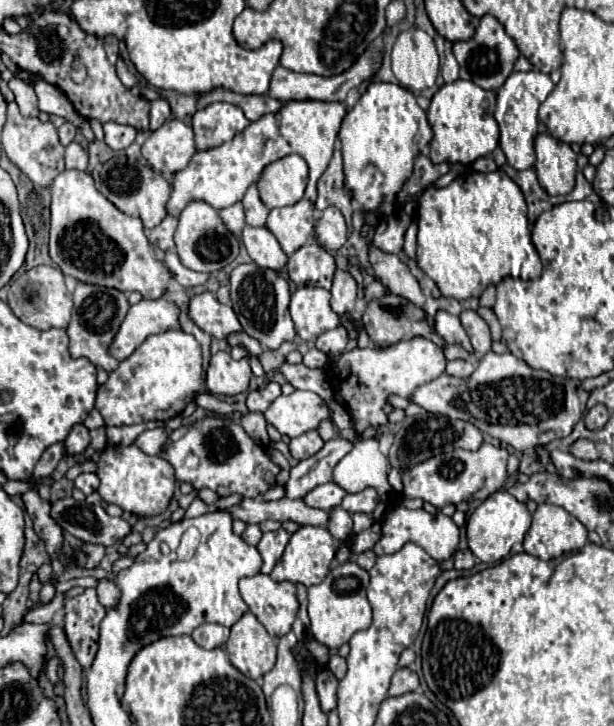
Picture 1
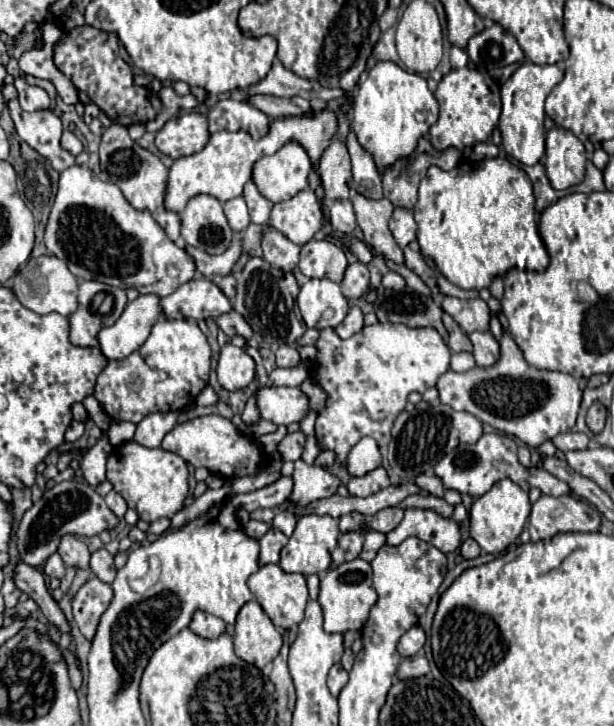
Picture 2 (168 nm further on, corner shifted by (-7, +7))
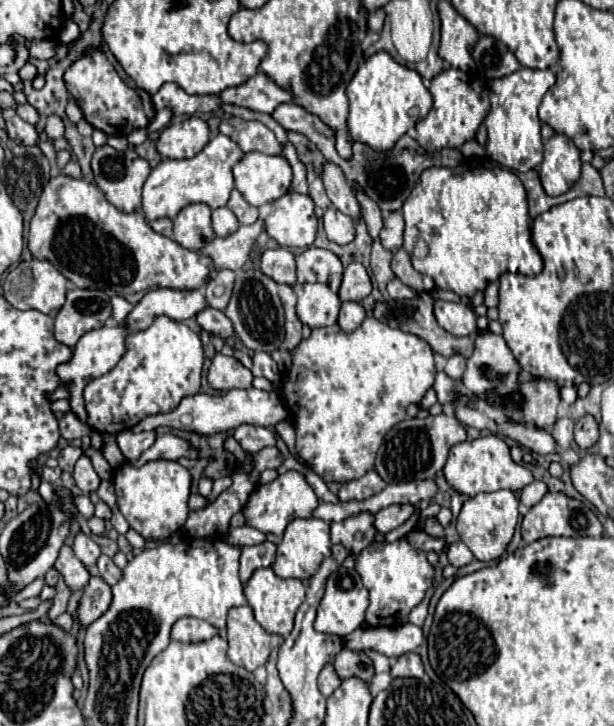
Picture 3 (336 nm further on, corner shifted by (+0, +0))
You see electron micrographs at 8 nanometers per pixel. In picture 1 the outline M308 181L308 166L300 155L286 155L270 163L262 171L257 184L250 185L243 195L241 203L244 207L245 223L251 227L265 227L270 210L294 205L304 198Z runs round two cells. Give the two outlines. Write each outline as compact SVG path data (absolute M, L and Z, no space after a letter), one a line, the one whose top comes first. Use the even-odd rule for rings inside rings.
M290 154L266 166L257 186L262 203L272 210L301 201L308 181L306 161L300 155Z
M257 184L248 187L241 203L244 207L245 223L251 227L265 227L270 210L262 203Z

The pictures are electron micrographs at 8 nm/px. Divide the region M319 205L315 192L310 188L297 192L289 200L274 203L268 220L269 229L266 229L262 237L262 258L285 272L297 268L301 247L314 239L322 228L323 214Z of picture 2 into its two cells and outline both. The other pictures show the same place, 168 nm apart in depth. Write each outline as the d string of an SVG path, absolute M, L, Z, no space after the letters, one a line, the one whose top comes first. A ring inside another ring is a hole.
M310 188L301 190L289 200L274 203L268 226L303 247L322 228L323 214L319 205L315 192Z
M269 227L263 233L262 258L275 268L292 272L298 267L300 252L301 247L298 244L291 242L289 238L275 228Z

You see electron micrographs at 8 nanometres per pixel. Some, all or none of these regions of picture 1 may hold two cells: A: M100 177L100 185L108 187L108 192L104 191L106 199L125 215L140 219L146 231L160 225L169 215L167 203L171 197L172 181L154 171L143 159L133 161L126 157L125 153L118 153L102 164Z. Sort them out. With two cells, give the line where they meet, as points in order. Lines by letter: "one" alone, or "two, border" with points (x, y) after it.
A: one

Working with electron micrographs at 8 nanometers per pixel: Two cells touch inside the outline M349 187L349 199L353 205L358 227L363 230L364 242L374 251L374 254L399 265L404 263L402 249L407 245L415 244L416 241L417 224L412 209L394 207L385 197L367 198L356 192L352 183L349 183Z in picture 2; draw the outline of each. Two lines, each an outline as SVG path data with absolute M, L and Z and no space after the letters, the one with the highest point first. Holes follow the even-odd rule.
M349 183L349 187L349 199L353 205L358 227L363 230L364 242L374 254L399 265L404 263L402 248L397 245L388 228L394 205L385 197L371 199L359 194L352 183Z
M394 207L388 228L400 248L404 249L407 245L415 244L417 224L412 209Z

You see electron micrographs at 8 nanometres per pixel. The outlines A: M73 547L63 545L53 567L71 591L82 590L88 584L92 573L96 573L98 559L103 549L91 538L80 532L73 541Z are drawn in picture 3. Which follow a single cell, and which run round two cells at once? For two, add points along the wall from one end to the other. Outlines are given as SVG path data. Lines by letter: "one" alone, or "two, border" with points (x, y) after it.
A: two, border (71, 548), (75, 556), (91, 573)

